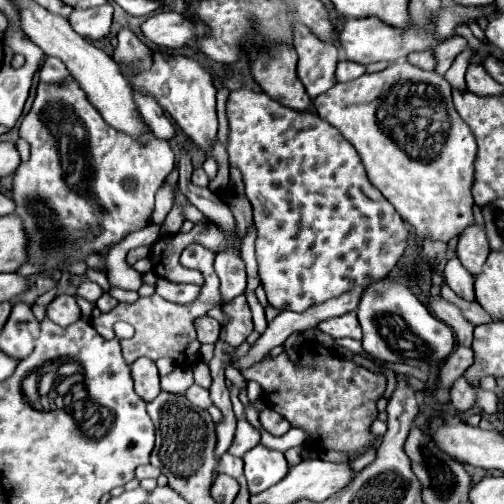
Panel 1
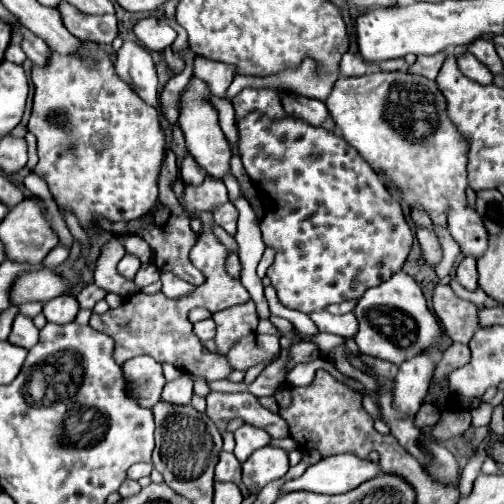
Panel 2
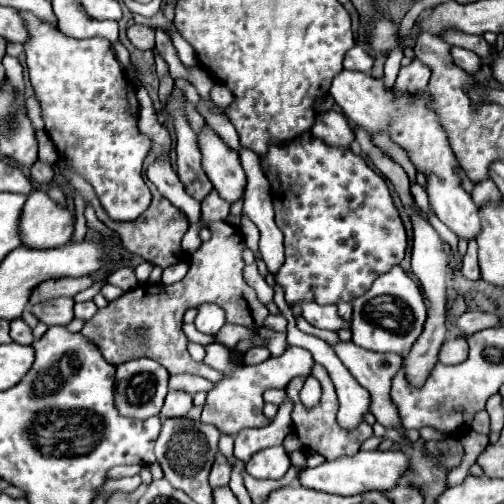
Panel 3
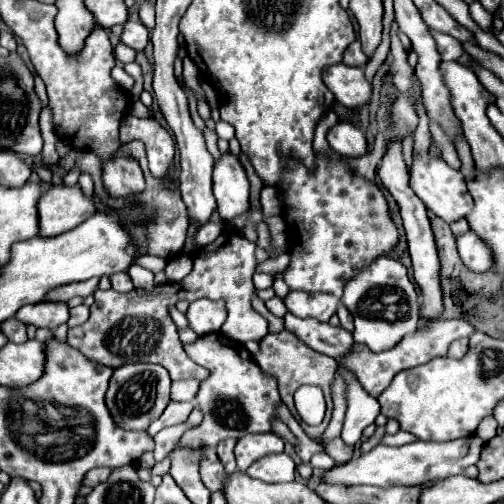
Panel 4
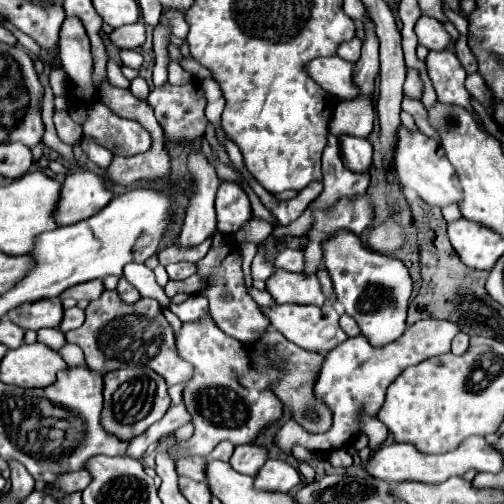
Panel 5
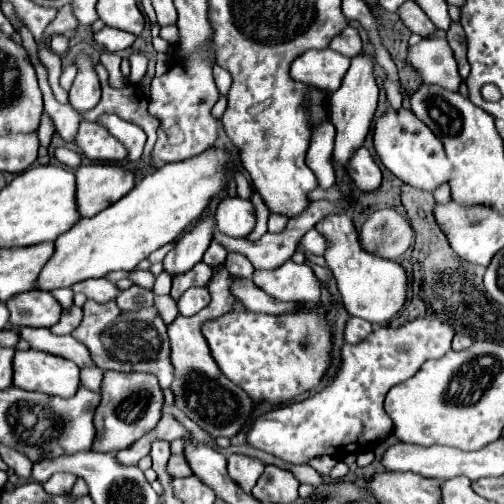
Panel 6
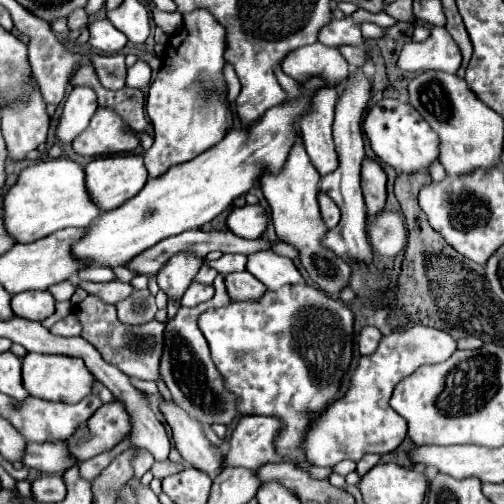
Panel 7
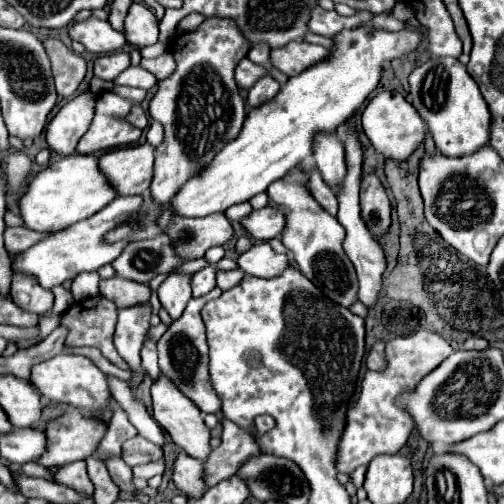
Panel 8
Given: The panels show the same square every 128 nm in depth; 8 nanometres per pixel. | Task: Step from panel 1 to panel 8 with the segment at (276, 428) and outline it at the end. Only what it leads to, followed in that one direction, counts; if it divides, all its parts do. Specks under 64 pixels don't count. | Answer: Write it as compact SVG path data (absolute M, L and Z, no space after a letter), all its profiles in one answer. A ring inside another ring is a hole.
M216 286L208 296L202 298L192 298L184 310L184 314L170 324L170 328L164 332L164 336L158 340L158 366L160 372L176 384L176 388L190 398L202 414L220 414L222 412L222 402L218 394L212 388L210 374L208 374L208 344L206 344L206 332L204 332L204 322L200 318L200 310L206 302L216 300L220 296L220 288Z

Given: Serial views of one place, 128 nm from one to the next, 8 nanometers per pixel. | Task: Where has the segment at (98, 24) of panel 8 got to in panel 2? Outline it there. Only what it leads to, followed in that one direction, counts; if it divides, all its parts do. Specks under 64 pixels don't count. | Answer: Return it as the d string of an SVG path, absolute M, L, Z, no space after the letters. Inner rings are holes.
M142 18L134 26L134 34L148 50L166 50L176 40L176 30L168 24L166 18Z

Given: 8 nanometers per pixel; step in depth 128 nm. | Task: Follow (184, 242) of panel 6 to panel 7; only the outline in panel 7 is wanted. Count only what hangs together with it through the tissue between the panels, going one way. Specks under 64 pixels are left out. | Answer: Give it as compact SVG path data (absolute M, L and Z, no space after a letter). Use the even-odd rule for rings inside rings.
M178 252L174 254L168 264L164 264L158 272L158 286L168 294L168 298L180 300L186 288L192 284L192 278L200 270L204 260L200 260L192 252Z

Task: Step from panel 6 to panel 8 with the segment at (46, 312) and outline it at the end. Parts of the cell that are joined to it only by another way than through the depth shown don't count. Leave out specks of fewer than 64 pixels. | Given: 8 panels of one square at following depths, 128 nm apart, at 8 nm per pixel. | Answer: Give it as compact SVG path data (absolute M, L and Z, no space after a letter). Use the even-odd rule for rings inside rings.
M12 276L12 302L32 314L46 314L48 310L52 310L52 302L54 296L50 290L40 288L40 284L36 284L36 280L32 280L30 276Z

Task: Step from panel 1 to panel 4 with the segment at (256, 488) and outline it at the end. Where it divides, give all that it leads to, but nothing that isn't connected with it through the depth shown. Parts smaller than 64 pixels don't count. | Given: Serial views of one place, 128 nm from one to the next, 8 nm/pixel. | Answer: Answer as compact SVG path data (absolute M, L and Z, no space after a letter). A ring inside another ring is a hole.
M266 454L262 460L256 460L246 474L262 482L292 482L296 472L294 460L286 454Z

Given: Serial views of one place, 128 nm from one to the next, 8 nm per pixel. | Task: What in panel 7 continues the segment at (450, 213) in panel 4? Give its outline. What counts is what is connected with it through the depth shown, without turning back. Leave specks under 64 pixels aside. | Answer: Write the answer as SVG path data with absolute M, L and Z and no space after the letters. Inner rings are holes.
M384 98L364 118L364 132L370 140L370 146L374 154L388 166L392 166L396 172L404 174L420 174L430 172L430 166L434 160L438 160L440 154L440 140L436 132L428 126L428 122L408 104L400 100Z

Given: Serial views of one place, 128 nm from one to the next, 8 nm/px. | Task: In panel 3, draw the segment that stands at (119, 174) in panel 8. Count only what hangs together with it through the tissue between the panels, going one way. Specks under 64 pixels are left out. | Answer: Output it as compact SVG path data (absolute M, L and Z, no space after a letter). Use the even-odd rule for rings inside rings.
M34 190L20 214L18 236L22 246L34 250L52 250L68 244L74 232L70 210L62 210L44 190Z

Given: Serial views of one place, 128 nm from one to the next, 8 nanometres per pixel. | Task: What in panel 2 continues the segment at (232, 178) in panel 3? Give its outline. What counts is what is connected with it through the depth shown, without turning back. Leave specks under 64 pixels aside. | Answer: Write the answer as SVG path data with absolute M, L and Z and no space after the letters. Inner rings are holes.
M196 76L190 78L188 86L182 90L180 94L180 100L178 100L178 110L180 110L180 118L178 118L178 126L182 128L184 132L184 138L186 138L186 148L188 152L194 156L194 160L210 174L210 176L216 176L216 178L222 178L224 174L228 174L228 160L230 160L230 146L228 146L228 140L226 136L222 134L220 130L220 124L218 124L218 112L216 108L212 106L210 102L210 90L208 86L198 80Z

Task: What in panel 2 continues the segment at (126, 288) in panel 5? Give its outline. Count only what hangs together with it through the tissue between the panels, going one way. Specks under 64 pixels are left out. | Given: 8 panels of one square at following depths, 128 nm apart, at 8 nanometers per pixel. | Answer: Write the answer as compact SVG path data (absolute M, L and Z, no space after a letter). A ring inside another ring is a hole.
M126 254L126 256L120 260L120 264L118 264L118 272L120 272L122 276L126 276L126 278L132 278L132 276L138 272L138 268L140 268L140 260L138 260L138 256L134 256L134 254Z

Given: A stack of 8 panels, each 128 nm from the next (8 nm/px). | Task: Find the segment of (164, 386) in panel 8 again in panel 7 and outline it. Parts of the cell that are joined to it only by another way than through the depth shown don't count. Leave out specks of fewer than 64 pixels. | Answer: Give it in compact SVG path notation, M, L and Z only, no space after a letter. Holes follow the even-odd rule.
M162 402L160 406L166 422L172 428L174 444L178 452L182 454L184 462L188 462L192 468L200 472L208 472L210 476L216 476L224 468L224 452L214 446L206 436L202 434L202 426L198 420L192 420L180 406Z

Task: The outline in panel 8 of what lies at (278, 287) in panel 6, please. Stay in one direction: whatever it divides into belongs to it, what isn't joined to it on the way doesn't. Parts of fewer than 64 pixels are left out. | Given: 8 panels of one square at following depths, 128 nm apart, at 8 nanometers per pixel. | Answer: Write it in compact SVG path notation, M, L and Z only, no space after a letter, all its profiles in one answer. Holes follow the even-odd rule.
M258 242L238 258L238 266L248 274L256 278L276 278L280 276L288 266L286 254L276 254L268 242Z

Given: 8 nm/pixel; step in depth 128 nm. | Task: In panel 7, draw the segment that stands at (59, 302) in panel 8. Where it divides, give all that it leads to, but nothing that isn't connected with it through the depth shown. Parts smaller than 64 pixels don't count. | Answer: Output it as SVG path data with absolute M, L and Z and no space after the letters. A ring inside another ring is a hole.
M70 280L60 282L49 287L48 291L54 296L57 302L69 301L74 294L76 287Z

